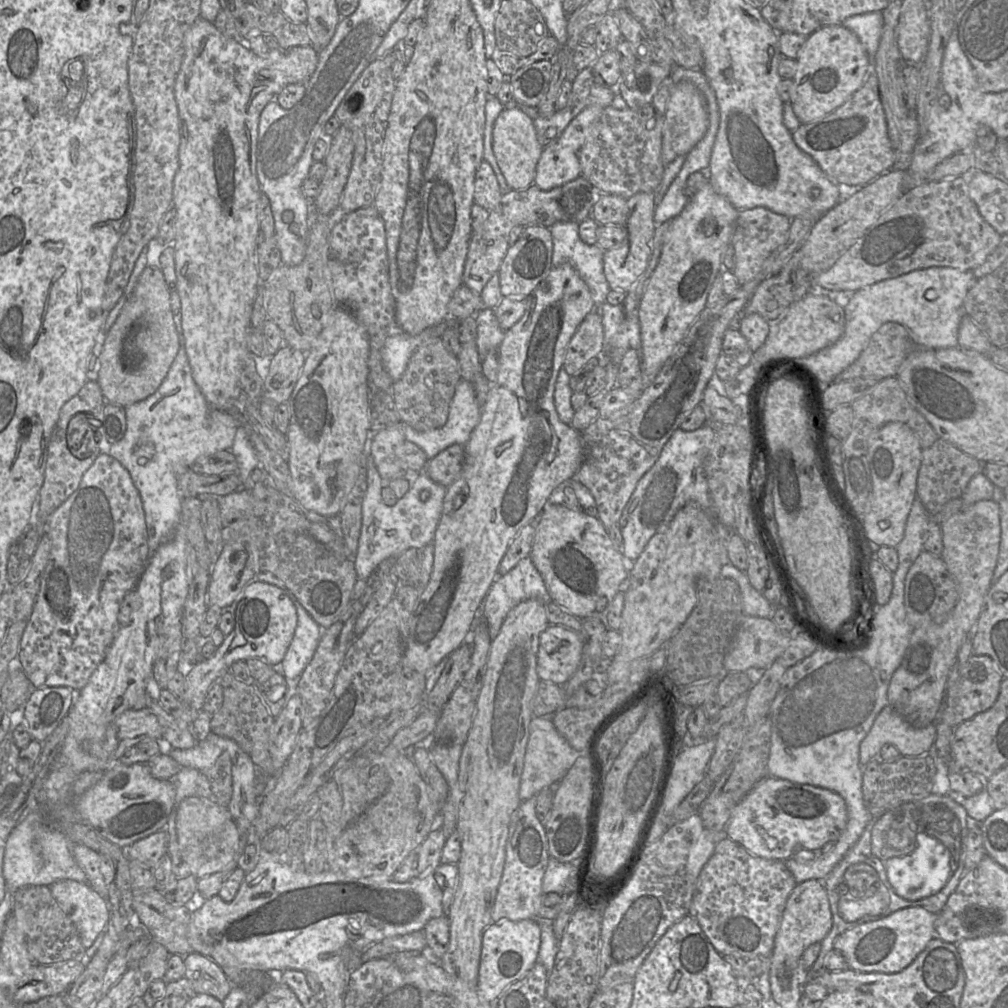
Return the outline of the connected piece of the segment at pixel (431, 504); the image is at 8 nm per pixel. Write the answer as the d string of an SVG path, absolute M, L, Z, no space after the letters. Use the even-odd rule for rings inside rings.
M369 454L367 457L367 490L362 504L362 526L358 549L352 557L358 579L367 580L378 565L389 557L398 557L409 548L423 549L433 542L443 510L447 488L434 482L424 472L414 480L407 493L395 505L386 505L381 490L387 483L380 476Z

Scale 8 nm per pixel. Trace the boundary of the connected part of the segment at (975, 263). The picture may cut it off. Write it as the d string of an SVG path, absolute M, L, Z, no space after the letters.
M965 175L921 182L904 191L828 270L818 274L814 287L854 292L929 267L973 271L986 260L1000 238L970 198Z

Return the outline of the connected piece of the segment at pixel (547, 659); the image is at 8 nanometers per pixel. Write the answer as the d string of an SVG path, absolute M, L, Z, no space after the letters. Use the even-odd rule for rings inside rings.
M548 626L539 638L539 679L564 686L576 671L582 654L583 640L577 632L564 626Z

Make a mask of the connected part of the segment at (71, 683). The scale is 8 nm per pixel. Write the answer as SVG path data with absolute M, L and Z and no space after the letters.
M101 453L84 473L76 491L47 519L46 533L49 536L51 544L49 558L41 575L40 589L31 617L27 621L24 634L20 641L18 658L20 659L22 670L34 688L66 686L73 691L79 691L87 684L90 676L103 661L118 634L120 630L120 624L118 623L120 604L126 594L136 588L152 558L142 499L129 471L114 457L107 453Z

